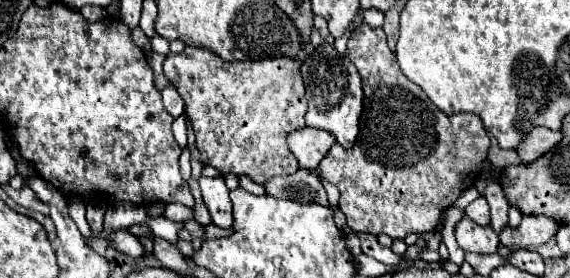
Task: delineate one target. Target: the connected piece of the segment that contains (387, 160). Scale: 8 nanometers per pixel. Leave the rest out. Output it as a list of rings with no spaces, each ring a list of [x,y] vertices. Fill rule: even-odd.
[[[362,23],[348,39],[348,57],[356,65],[364,89],[364,111],[358,141],[352,149],[344,149],[334,143],[316,171],[340,189],[340,211],[346,215],[348,227],[354,233],[386,233],[392,239],[404,239],[408,233],[428,233],[438,225],[442,213],[456,203],[462,191],[478,181],[482,161],[488,155],[488,133],[482,121],[474,115],[458,113],[448,117],[434,107],[426,93],[408,81],[398,69],[396,55],[388,49],[382,29],[372,29],[368,23]]]

